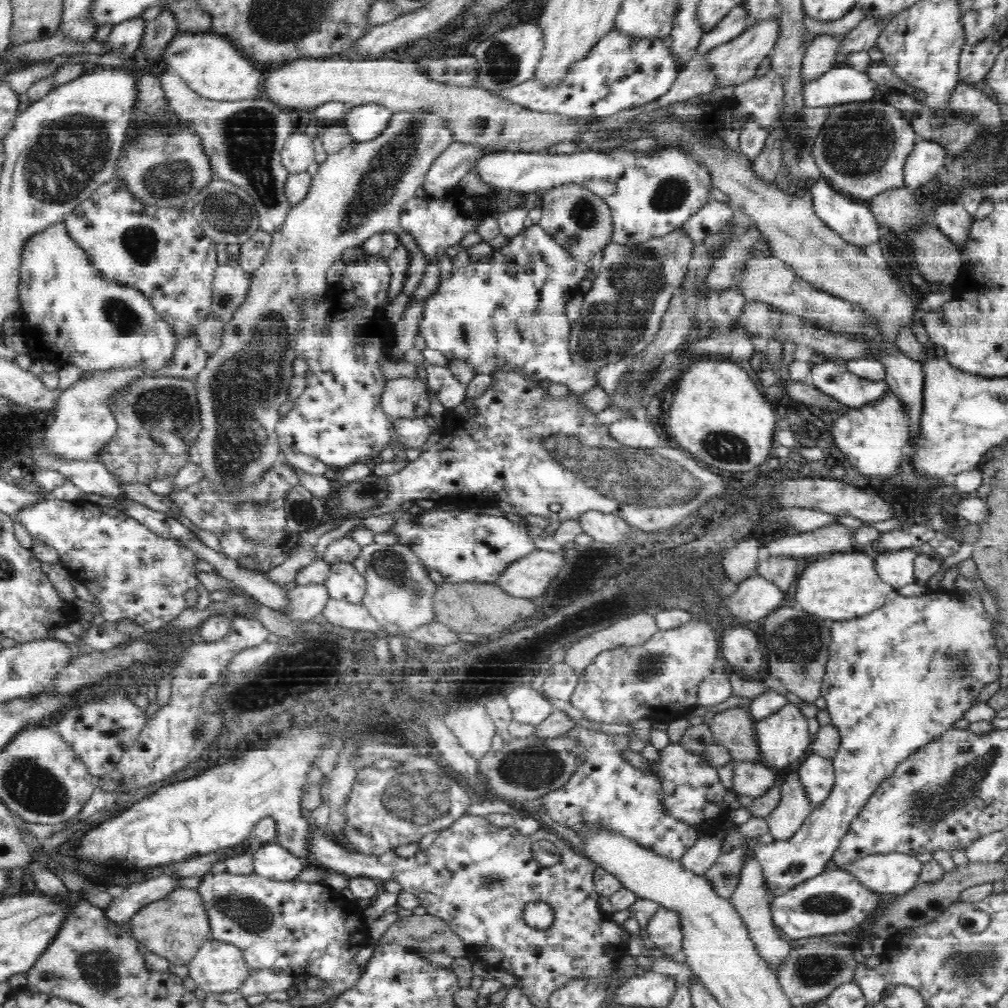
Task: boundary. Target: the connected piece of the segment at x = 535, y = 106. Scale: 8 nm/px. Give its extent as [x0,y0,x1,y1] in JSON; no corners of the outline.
[492,29,678,120]

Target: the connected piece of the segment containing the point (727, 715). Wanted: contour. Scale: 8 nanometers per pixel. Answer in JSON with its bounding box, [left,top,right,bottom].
[708,707,760,763]

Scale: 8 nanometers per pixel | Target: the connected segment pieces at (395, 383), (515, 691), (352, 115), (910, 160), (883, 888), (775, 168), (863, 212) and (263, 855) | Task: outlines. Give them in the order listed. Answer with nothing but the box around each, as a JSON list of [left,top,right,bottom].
[[381,376,430,419],[506,685,553,725],[344,105,393,142],[905,139,946,190],[844,853,922,895],[752,126,782,183],[806,178,881,248],[253,843,309,881]]

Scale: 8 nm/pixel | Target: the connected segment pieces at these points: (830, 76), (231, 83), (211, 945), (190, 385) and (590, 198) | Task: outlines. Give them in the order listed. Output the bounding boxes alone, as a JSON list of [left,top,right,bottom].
[[802,66,881,107],[160,33,265,101],[186,939,252,994],[97,374,202,485],[539,183,614,262]]

